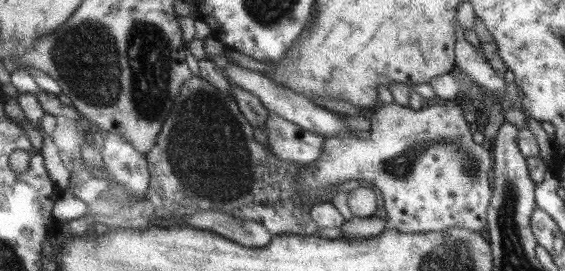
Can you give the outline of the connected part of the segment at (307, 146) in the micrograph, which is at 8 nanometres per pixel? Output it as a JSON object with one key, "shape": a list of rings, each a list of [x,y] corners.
{"shape":[[[270,112],[265,122],[265,132],[268,151],[278,160],[296,166],[313,163],[321,155],[323,143],[326,142],[326,138]]]}

